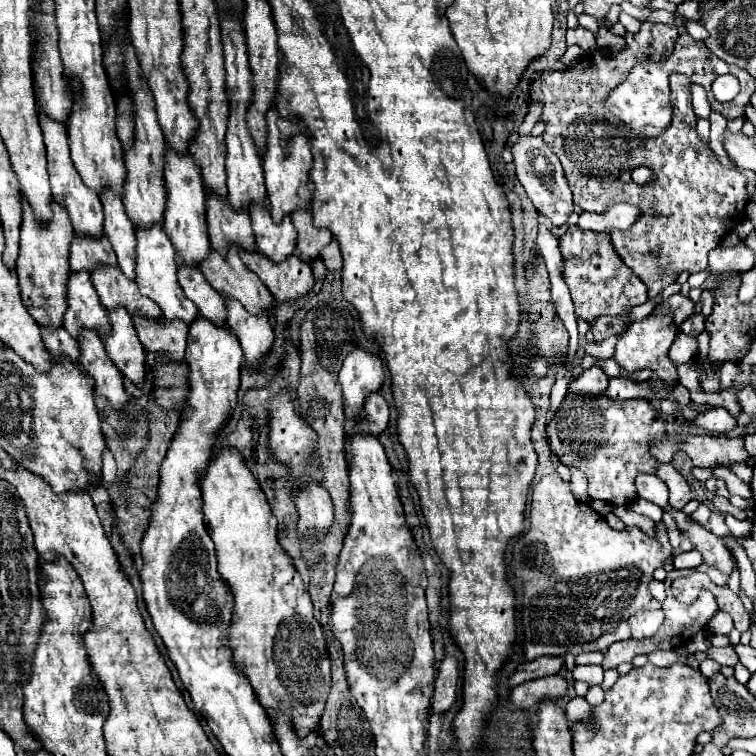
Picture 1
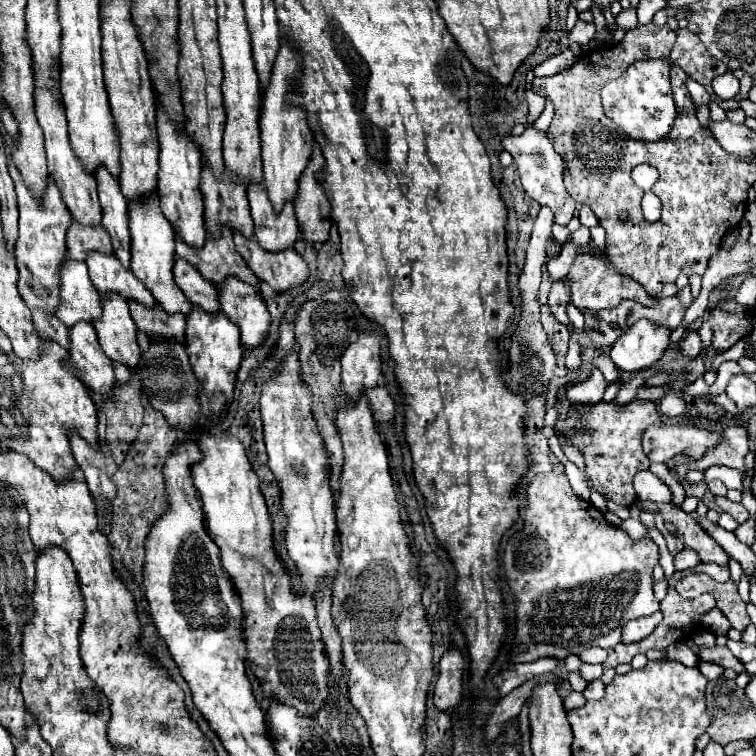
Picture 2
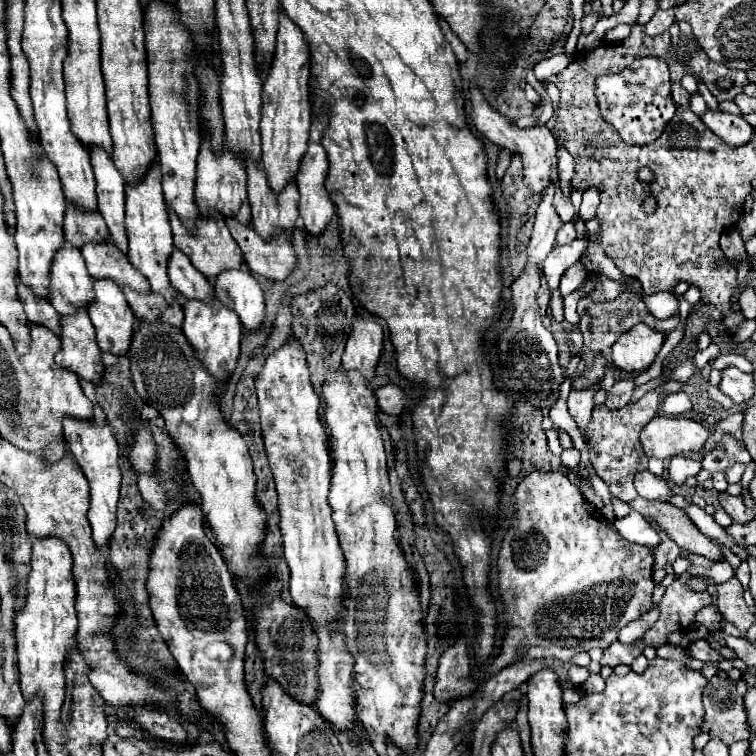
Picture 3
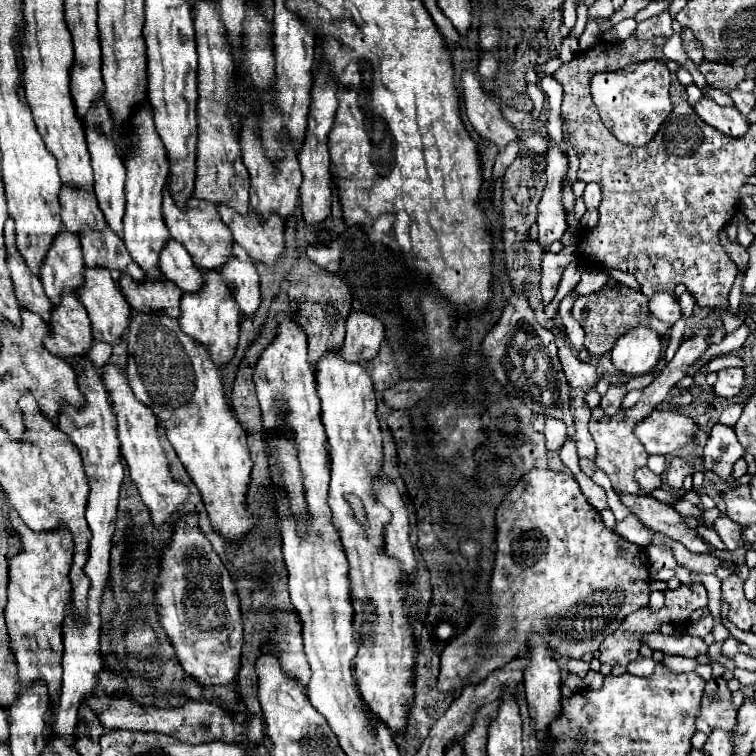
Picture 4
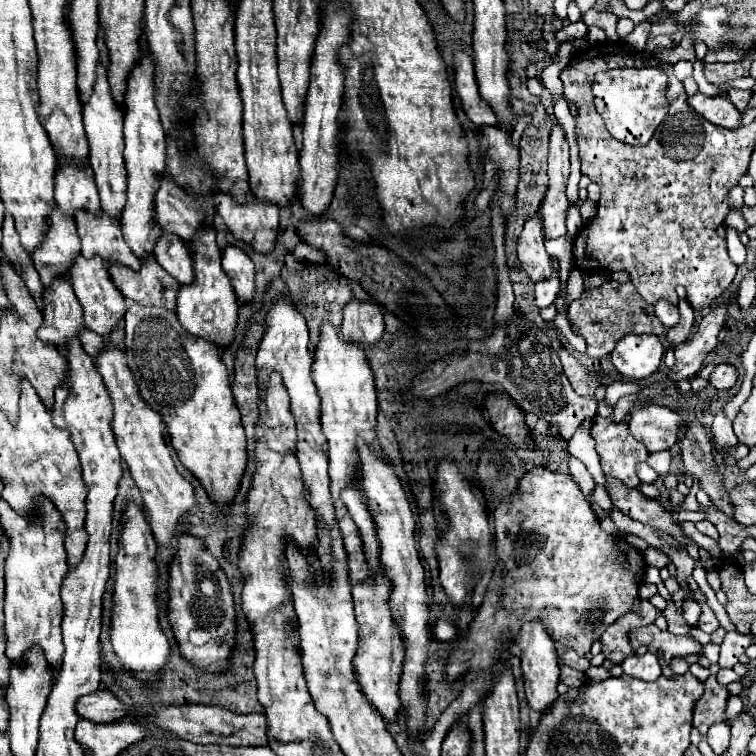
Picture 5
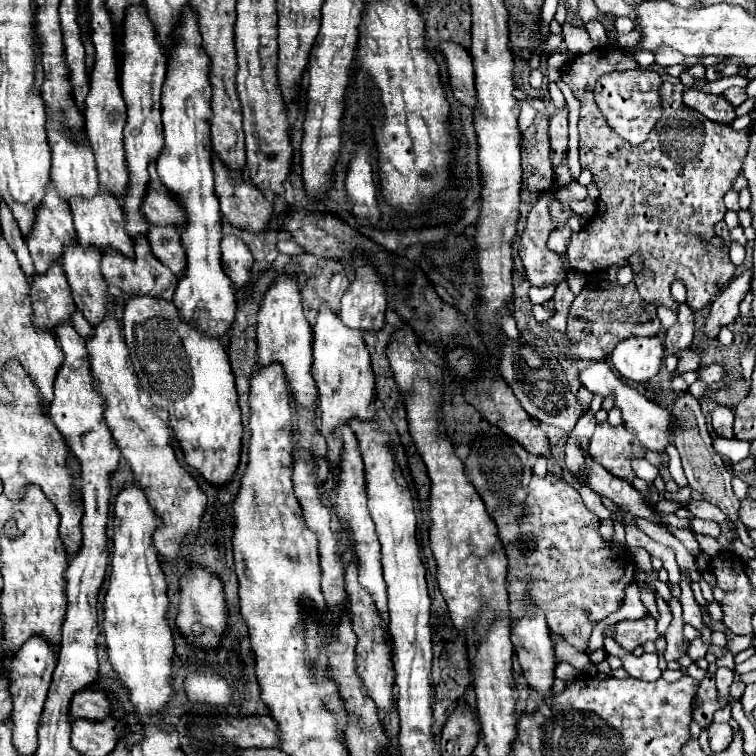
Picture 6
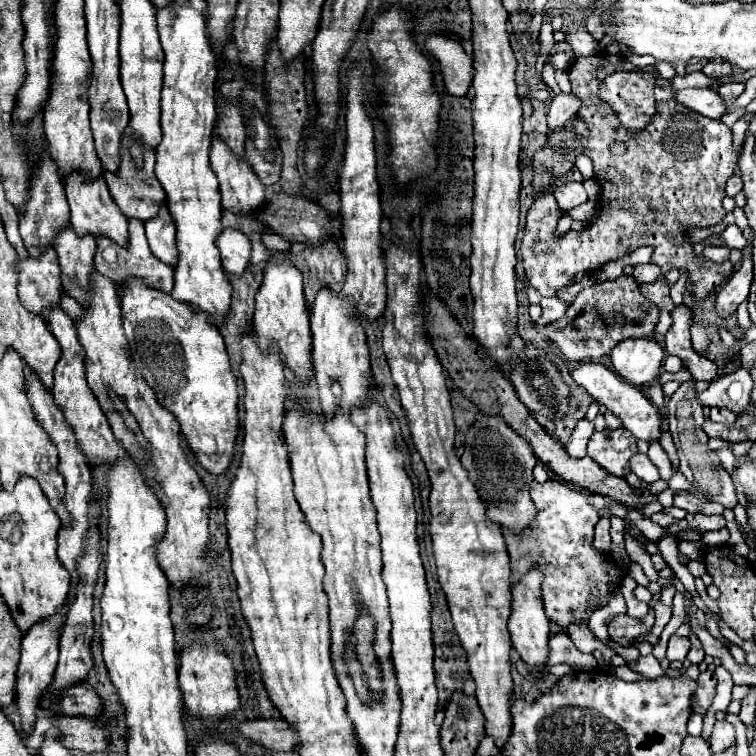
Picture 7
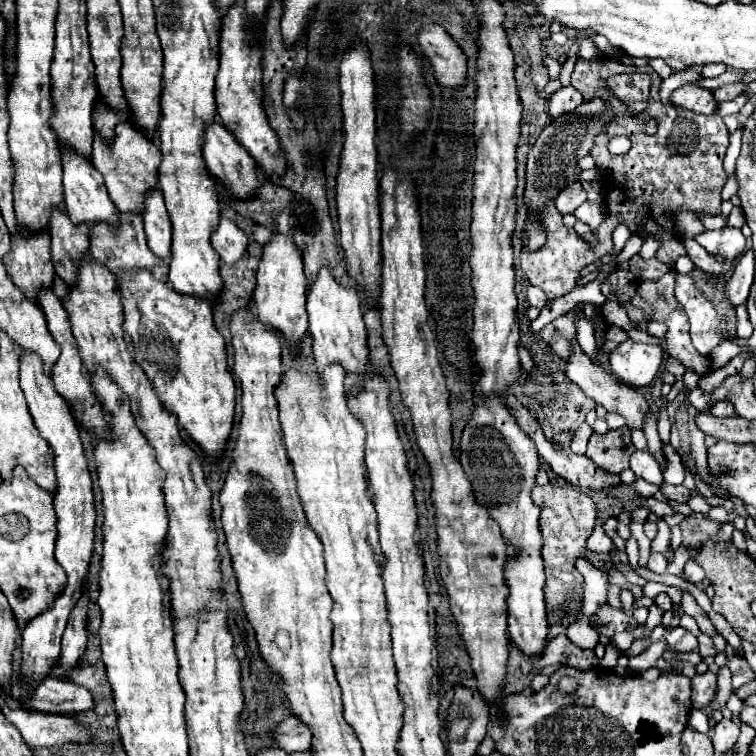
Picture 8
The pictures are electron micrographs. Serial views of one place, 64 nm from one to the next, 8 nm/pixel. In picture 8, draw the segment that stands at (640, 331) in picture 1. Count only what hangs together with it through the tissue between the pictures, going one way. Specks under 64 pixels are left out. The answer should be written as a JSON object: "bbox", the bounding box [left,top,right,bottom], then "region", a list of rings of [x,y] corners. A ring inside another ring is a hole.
{"bbox":[610,340,664,388],"region":[[[626,340],[614,348],[610,354],[612,374],[632,388],[648,386],[662,364],[664,350],[656,344],[642,344],[634,340]]]}

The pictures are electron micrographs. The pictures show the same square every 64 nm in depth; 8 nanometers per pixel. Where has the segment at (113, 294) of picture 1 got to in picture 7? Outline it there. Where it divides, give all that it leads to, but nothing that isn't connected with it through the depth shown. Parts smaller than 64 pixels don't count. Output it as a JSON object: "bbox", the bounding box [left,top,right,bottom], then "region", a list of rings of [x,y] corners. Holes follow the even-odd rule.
{"bbox":[66,170,128,246],"region":[[[72,170],[66,180],[66,198],[70,204],[70,224],[76,230],[76,234],[94,234],[94,236],[108,236],[112,238],[116,244],[124,246],[126,244],[126,236],[128,236],[128,220],[126,216],[120,212],[120,208],[112,202],[112,196],[108,194],[108,188],[104,186],[104,178],[88,178],[86,174],[82,174],[80,170]]]}

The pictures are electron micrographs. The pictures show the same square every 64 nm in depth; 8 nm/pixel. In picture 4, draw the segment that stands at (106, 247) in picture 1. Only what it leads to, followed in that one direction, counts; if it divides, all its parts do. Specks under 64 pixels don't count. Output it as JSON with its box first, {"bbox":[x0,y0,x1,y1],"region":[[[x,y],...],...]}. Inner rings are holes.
{"bbox":[60,184,106,234],"region":[[[62,184],[60,188],[60,216],[68,232],[80,234],[82,226],[90,226],[92,230],[104,230],[106,220],[102,210],[98,208],[98,200],[94,192],[80,190],[72,184]]]}

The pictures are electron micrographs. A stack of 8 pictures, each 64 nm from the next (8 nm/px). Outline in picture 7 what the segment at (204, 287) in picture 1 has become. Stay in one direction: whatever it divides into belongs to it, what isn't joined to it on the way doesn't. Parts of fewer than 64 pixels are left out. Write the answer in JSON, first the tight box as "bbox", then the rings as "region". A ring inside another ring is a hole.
{"bbox":[144,206,176,266],"region":[[[160,206],[158,214],[146,220],[144,226],[146,226],[146,236],[148,236],[152,254],[156,254],[156,258],[160,258],[162,262],[174,266],[176,264],[176,246],[174,246],[176,228],[174,228],[172,216],[168,214],[168,208]]]}

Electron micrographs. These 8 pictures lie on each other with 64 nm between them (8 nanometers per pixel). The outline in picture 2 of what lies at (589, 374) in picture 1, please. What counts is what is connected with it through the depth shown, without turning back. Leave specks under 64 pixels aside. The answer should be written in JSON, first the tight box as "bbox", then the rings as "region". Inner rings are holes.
{"bbox":[566,370,608,406],"region":[[[594,370],[592,376],[586,382],[568,386],[566,398],[568,398],[570,406],[594,406],[596,402],[602,400],[602,394],[604,394],[606,386],[608,384],[606,384],[602,372]]]}

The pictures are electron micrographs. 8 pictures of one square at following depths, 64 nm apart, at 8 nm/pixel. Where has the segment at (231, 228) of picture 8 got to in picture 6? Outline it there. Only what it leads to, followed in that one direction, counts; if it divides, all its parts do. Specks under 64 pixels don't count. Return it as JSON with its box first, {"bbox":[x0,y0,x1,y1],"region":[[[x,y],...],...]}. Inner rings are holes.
{"bbox":[222,236,254,288],"region":[[[236,236],[222,238],[222,268],[236,288],[242,288],[248,284],[252,264],[254,264],[254,258],[250,254],[250,248],[240,238]]]}

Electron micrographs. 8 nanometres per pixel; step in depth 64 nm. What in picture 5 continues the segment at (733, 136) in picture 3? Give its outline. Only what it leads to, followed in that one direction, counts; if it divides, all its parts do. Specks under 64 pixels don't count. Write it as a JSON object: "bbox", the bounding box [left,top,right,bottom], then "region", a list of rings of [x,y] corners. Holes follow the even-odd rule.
{"bbox":[688,92,740,128],"region":[[[696,92],[688,96],[688,104],[716,126],[722,126],[722,128],[740,126],[740,112],[732,106],[732,102],[728,102],[722,96],[706,96],[702,92]]]}

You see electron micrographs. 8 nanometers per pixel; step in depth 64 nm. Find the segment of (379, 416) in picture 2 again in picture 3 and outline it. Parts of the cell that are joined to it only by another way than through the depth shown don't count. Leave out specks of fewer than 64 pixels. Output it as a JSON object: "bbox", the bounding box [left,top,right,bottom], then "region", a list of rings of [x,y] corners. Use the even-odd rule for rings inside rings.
{"bbox":[374,384,408,414],"region":[[[386,384],[374,392],[378,406],[386,414],[400,414],[408,402],[408,392],[396,384]]]}

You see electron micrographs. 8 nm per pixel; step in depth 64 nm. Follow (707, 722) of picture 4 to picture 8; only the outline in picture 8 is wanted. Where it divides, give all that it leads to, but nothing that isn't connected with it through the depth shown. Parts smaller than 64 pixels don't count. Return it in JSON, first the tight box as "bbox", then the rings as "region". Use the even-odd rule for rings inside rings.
{"bbox":[692,672,716,708],"region":[[[706,672],[706,674],[696,674],[692,678],[692,706],[694,708],[704,708],[712,702],[716,694],[716,674]]]}

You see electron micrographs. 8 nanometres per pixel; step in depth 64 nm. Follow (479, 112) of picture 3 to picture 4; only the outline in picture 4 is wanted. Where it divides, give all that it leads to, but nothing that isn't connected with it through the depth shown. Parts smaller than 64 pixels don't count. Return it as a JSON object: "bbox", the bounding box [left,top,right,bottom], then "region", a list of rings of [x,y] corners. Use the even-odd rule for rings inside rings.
{"bbox":[460,70,548,154],"region":[[[464,70],[464,72],[462,72],[462,78],[460,78],[460,84],[462,84],[462,96],[464,96],[464,106],[466,106],[466,116],[468,116],[470,124],[474,126],[474,130],[476,130],[484,140],[494,142],[498,148],[504,148],[504,146],[510,144],[512,140],[522,140],[528,150],[532,150],[532,152],[536,152],[536,154],[546,152],[548,146],[546,146],[544,136],[542,136],[540,132],[534,132],[534,130],[516,130],[516,128],[502,116],[496,98],[490,98],[490,96],[484,92],[484,88],[482,88],[482,84],[480,84],[480,80],[476,78],[474,72]]]}

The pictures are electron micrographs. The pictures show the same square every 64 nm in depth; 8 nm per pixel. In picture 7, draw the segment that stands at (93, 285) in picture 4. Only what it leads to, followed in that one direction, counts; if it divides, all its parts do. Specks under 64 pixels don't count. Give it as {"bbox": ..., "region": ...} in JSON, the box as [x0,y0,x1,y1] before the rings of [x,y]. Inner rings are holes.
{"bbox":[54,226,96,304],"region":[[[66,226],[56,234],[54,250],[58,254],[64,290],[76,298],[78,304],[88,304],[88,274],[94,266],[92,258],[96,250],[94,236],[78,236],[70,226]]]}

